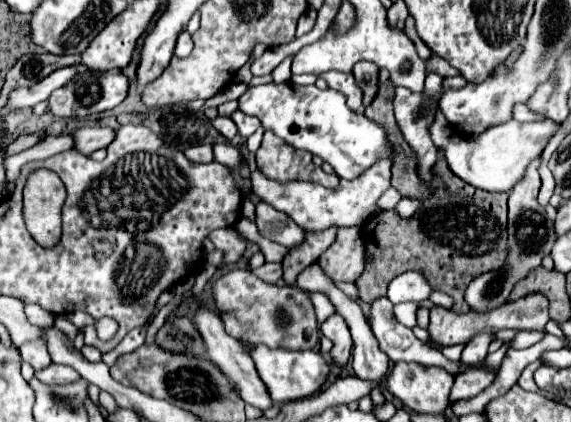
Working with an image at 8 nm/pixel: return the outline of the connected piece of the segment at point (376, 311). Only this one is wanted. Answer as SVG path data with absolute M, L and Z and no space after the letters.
M381 296L381 298L377 298L375 302L371 302L369 312L365 314L365 318L367 318L367 322L369 322L369 326L371 326L371 330L373 330L375 338L377 338L377 342L379 342L379 346L381 346L381 350L383 350L383 352L389 356L389 360L393 360L393 362L417 362L417 364L423 364L423 366L441 366L441 368L445 368L445 370L451 372L451 374L457 374L457 372L461 372L461 370L467 368L463 362L451 362L451 360L447 360L439 350L433 350L433 348L425 346L421 340L415 338L415 334L413 334L411 328L399 324L399 322L395 320L395 316L393 316L393 304L387 300L387 296Z

